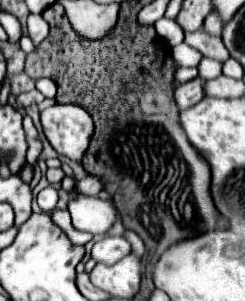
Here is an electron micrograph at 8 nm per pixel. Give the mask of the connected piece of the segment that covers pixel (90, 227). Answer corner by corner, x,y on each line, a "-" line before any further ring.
65,177
61,187
69,193
67,209
73,219
73,227
79,231
89,231
93,235
105,235
105,225
113,225
111,211
107,213
105,221
105,199
99,199
95,195
81,195
77,193
77,183
71,177

